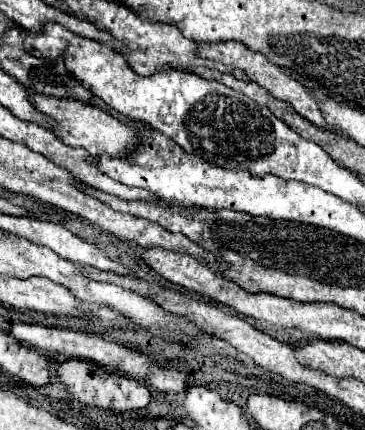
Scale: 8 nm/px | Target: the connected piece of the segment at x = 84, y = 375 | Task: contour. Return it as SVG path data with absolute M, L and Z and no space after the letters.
M70 359L70 361L64 361L62 365L58 365L56 377L62 381L62 385L68 389L68 393L84 405L92 405L92 407L122 413L122 411L142 409L150 401L150 391L144 385L136 383L134 379L108 373L108 371L96 367L94 363L86 363L86 361L80 361L80 359Z

